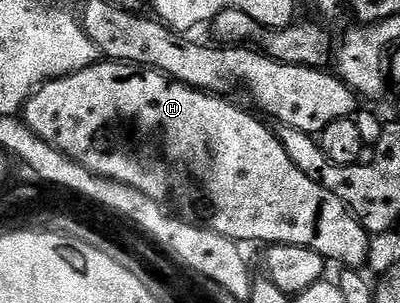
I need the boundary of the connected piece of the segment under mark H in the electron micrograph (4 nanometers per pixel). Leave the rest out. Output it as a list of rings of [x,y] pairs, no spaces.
[[[97,61],[91,67],[86,67],[80,71],[75,71],[71,75],[66,75],[60,79],[49,79],[30,99],[27,100],[26,107],[21,112],[24,123],[37,133],[45,141],[52,143],[58,151],[63,151],[73,161],[77,161],[85,169],[89,169],[95,175],[100,175],[106,179],[112,179],[118,183],[129,185],[145,197],[153,197],[153,201],[162,203],[164,207],[170,209],[174,214],[188,221],[206,221],[212,231],[221,233],[225,237],[234,239],[240,244],[263,242],[263,245],[301,245],[321,253],[321,257],[330,261],[332,264],[343,263],[344,268],[359,269],[364,265],[363,262],[371,255],[372,236],[368,235],[366,229],[357,221],[357,217],[337,197],[334,193],[329,193],[325,185],[317,185],[317,181],[309,181],[293,161],[289,161],[289,153],[281,145],[281,141],[276,137],[274,130],[262,118],[254,119],[247,111],[242,111],[235,103],[230,103],[230,98],[220,97],[215,93],[199,91],[196,87],[190,87],[184,83],[178,83],[171,79],[162,71],[155,71],[151,67],[140,67],[134,63],[116,63],[114,61]]]

